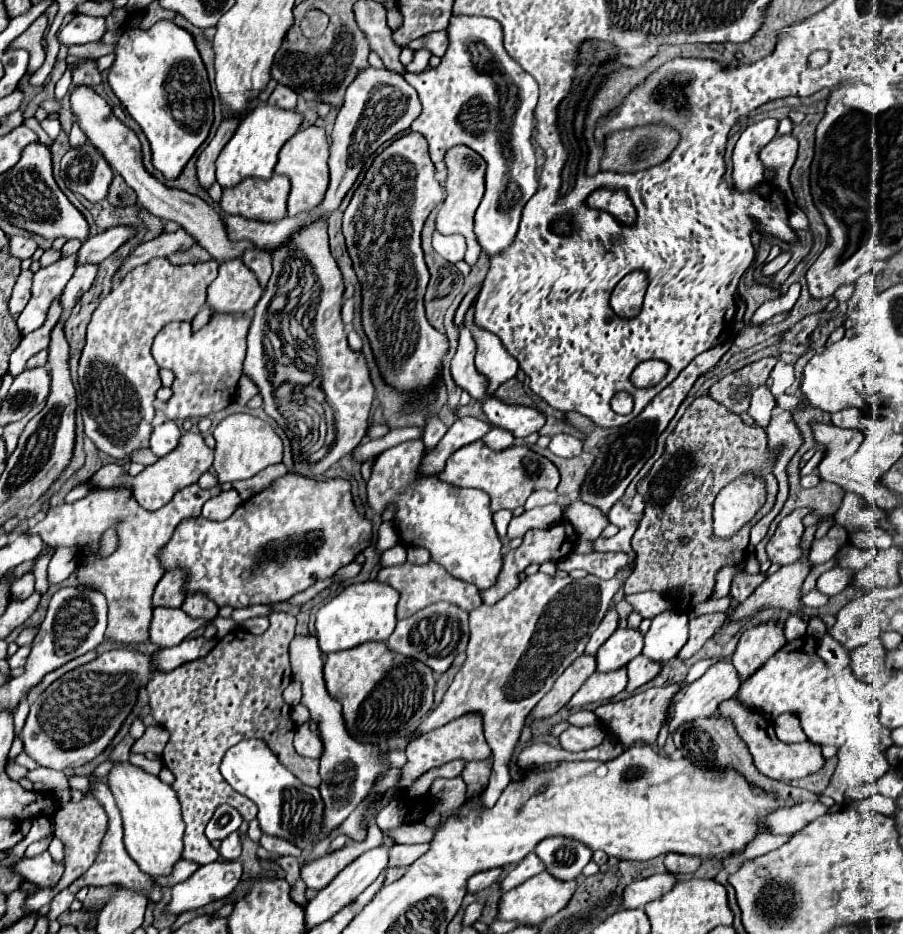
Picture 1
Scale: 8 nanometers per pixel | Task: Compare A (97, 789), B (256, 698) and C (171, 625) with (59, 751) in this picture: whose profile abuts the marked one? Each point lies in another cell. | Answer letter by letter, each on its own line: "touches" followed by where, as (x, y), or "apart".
A: apart
B: touches (179, 665)
C: touches (174, 645)

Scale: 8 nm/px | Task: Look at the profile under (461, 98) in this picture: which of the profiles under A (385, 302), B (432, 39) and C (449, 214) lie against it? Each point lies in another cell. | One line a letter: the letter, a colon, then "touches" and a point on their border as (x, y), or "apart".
A: touches (427, 144)
B: touches (448, 43)
C: touches (484, 185)

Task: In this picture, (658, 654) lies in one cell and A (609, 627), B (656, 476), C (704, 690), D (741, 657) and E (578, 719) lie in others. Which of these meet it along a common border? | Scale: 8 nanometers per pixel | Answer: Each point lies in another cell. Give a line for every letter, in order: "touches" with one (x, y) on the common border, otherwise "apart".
A: apart
B: touches (679, 612)
C: apart
D: apart
E: apart

